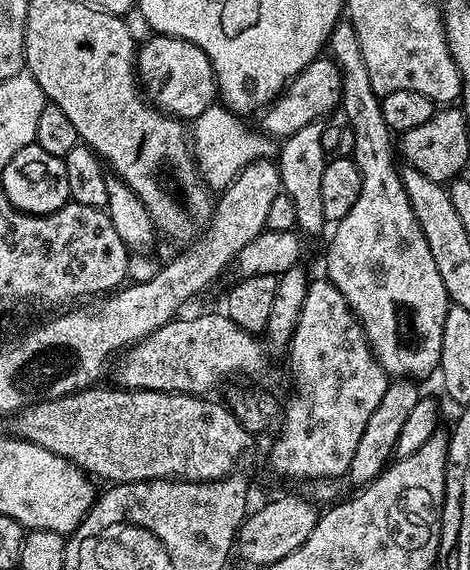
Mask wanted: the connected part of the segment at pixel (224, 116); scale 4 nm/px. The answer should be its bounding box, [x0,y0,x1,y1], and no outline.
[193,105,273,189]

